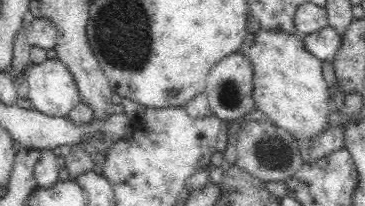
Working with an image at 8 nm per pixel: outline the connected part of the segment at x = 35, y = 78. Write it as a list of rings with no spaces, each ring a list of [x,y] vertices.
[[[58,58],[33,64],[27,75],[29,85],[27,98],[39,112],[64,117],[80,102],[75,79]]]

